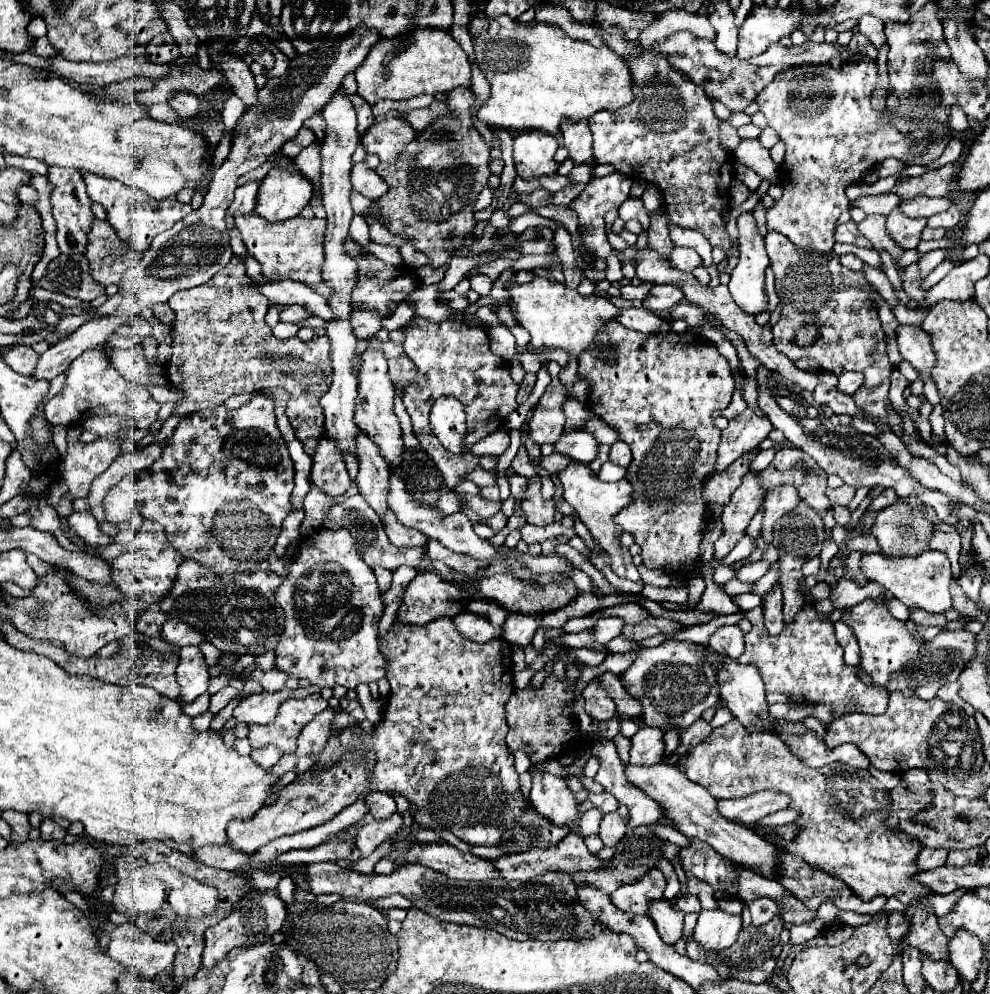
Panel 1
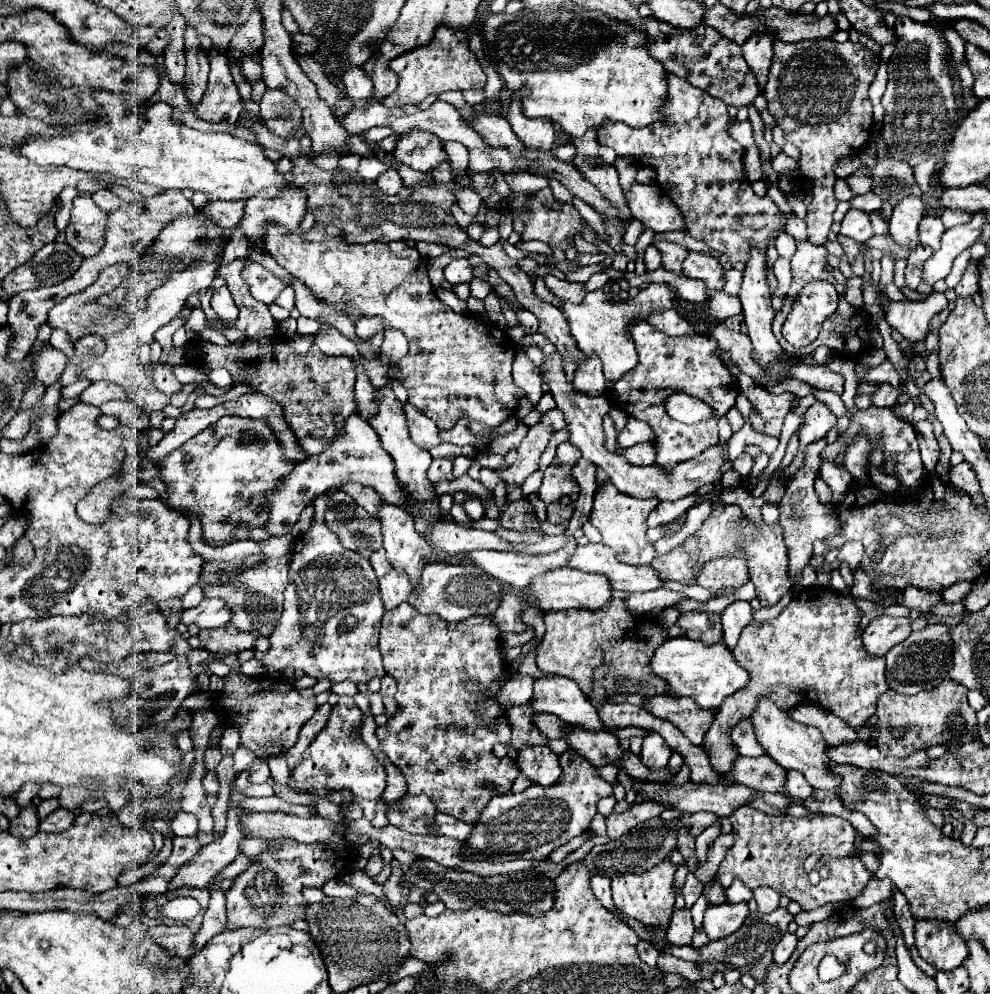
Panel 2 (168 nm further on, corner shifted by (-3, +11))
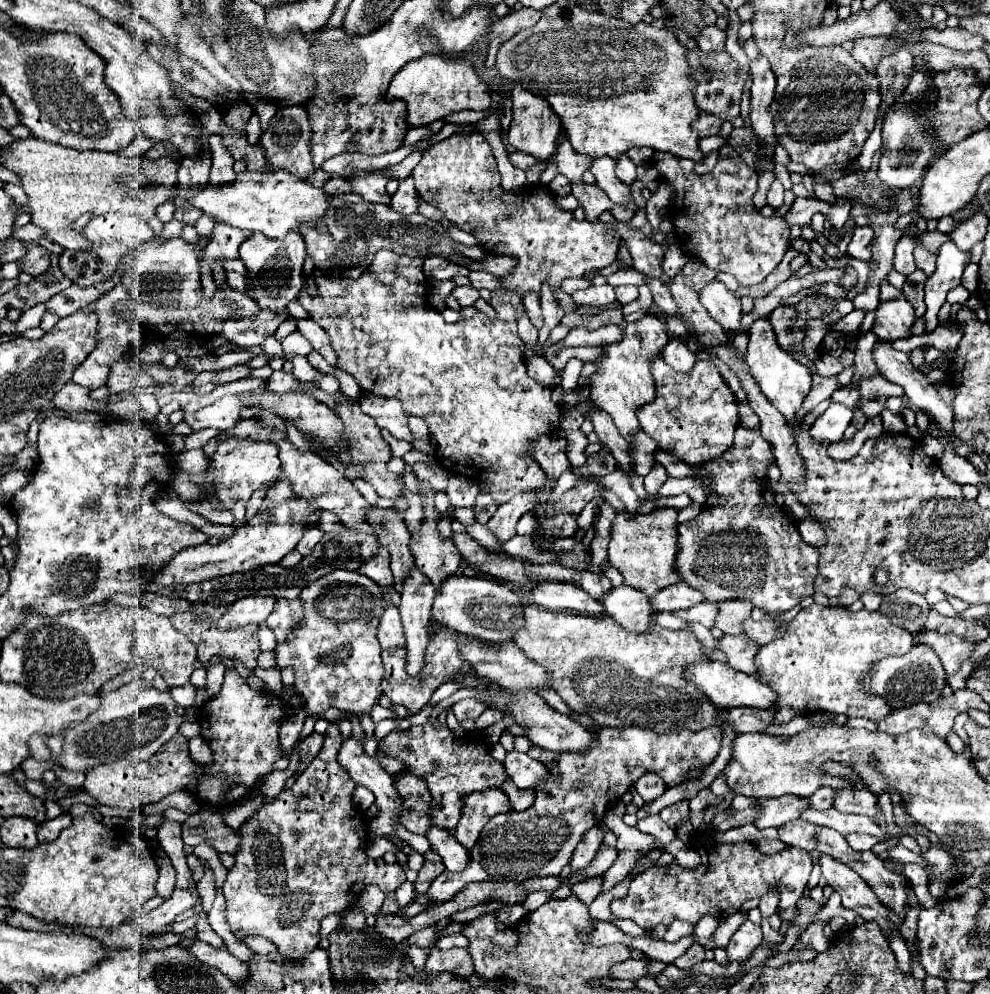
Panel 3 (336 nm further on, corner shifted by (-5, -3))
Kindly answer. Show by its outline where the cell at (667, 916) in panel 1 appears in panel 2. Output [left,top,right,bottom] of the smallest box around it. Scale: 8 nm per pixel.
[665,908,695,946]

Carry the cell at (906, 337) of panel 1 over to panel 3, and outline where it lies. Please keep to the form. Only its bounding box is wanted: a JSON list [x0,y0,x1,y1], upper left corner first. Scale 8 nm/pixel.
[873,298,915,342]

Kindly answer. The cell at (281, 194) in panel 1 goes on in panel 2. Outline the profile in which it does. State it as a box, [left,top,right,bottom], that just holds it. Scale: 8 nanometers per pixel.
[239,186,307,252]

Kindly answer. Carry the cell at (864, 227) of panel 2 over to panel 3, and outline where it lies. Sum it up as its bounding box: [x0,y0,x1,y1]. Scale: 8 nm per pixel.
[847,226,873,260]

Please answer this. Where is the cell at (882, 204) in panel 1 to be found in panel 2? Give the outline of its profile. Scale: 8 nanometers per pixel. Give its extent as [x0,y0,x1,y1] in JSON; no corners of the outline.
[833,178,855,202]

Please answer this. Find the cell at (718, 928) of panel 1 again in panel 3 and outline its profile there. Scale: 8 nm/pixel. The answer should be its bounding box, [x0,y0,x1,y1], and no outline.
[725,920,761,960]

